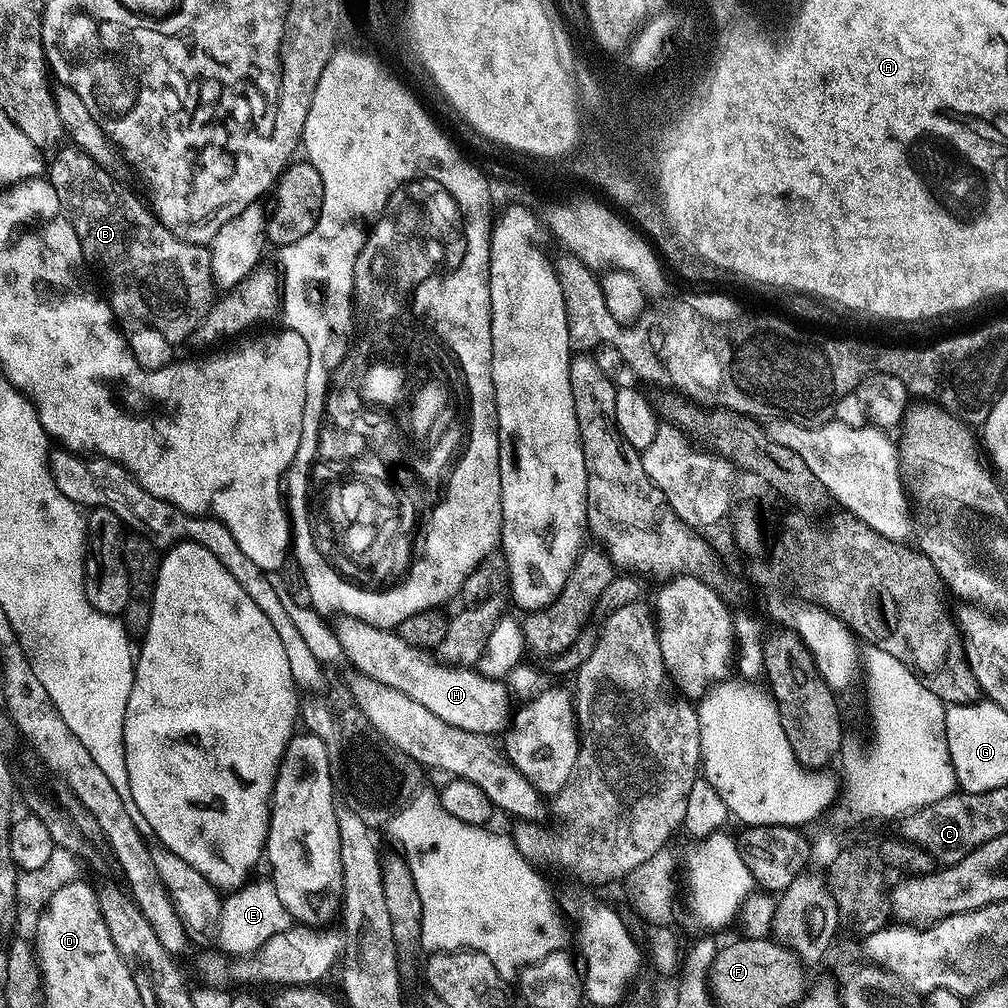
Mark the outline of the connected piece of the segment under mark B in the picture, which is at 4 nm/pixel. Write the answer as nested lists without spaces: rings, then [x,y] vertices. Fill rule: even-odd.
[[[61,147],[55,153],[57,156],[50,160],[46,168],[46,179],[54,186],[58,202],[62,202],[64,217],[70,226],[74,226],[74,234],[78,234],[85,261],[104,272],[108,279],[106,299],[112,305],[113,312],[117,317],[129,316],[136,320],[132,322],[158,330],[173,346],[180,346],[183,340],[191,341],[198,326],[218,300],[216,280],[212,276],[211,251],[203,243],[193,242],[167,228],[149,205],[147,208],[138,197],[112,177],[113,173],[109,169],[98,166],[94,158],[79,148],[67,147]]]

